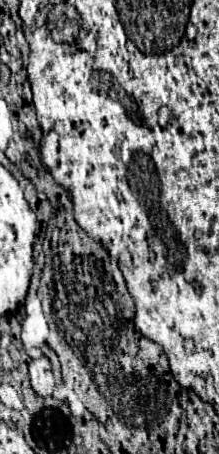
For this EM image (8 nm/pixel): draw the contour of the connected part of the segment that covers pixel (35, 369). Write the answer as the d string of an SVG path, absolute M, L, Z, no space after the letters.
M47 357L29 361L29 381L31 381L33 391L39 397L51 397L53 387L55 387L55 379L53 379L51 363Z

